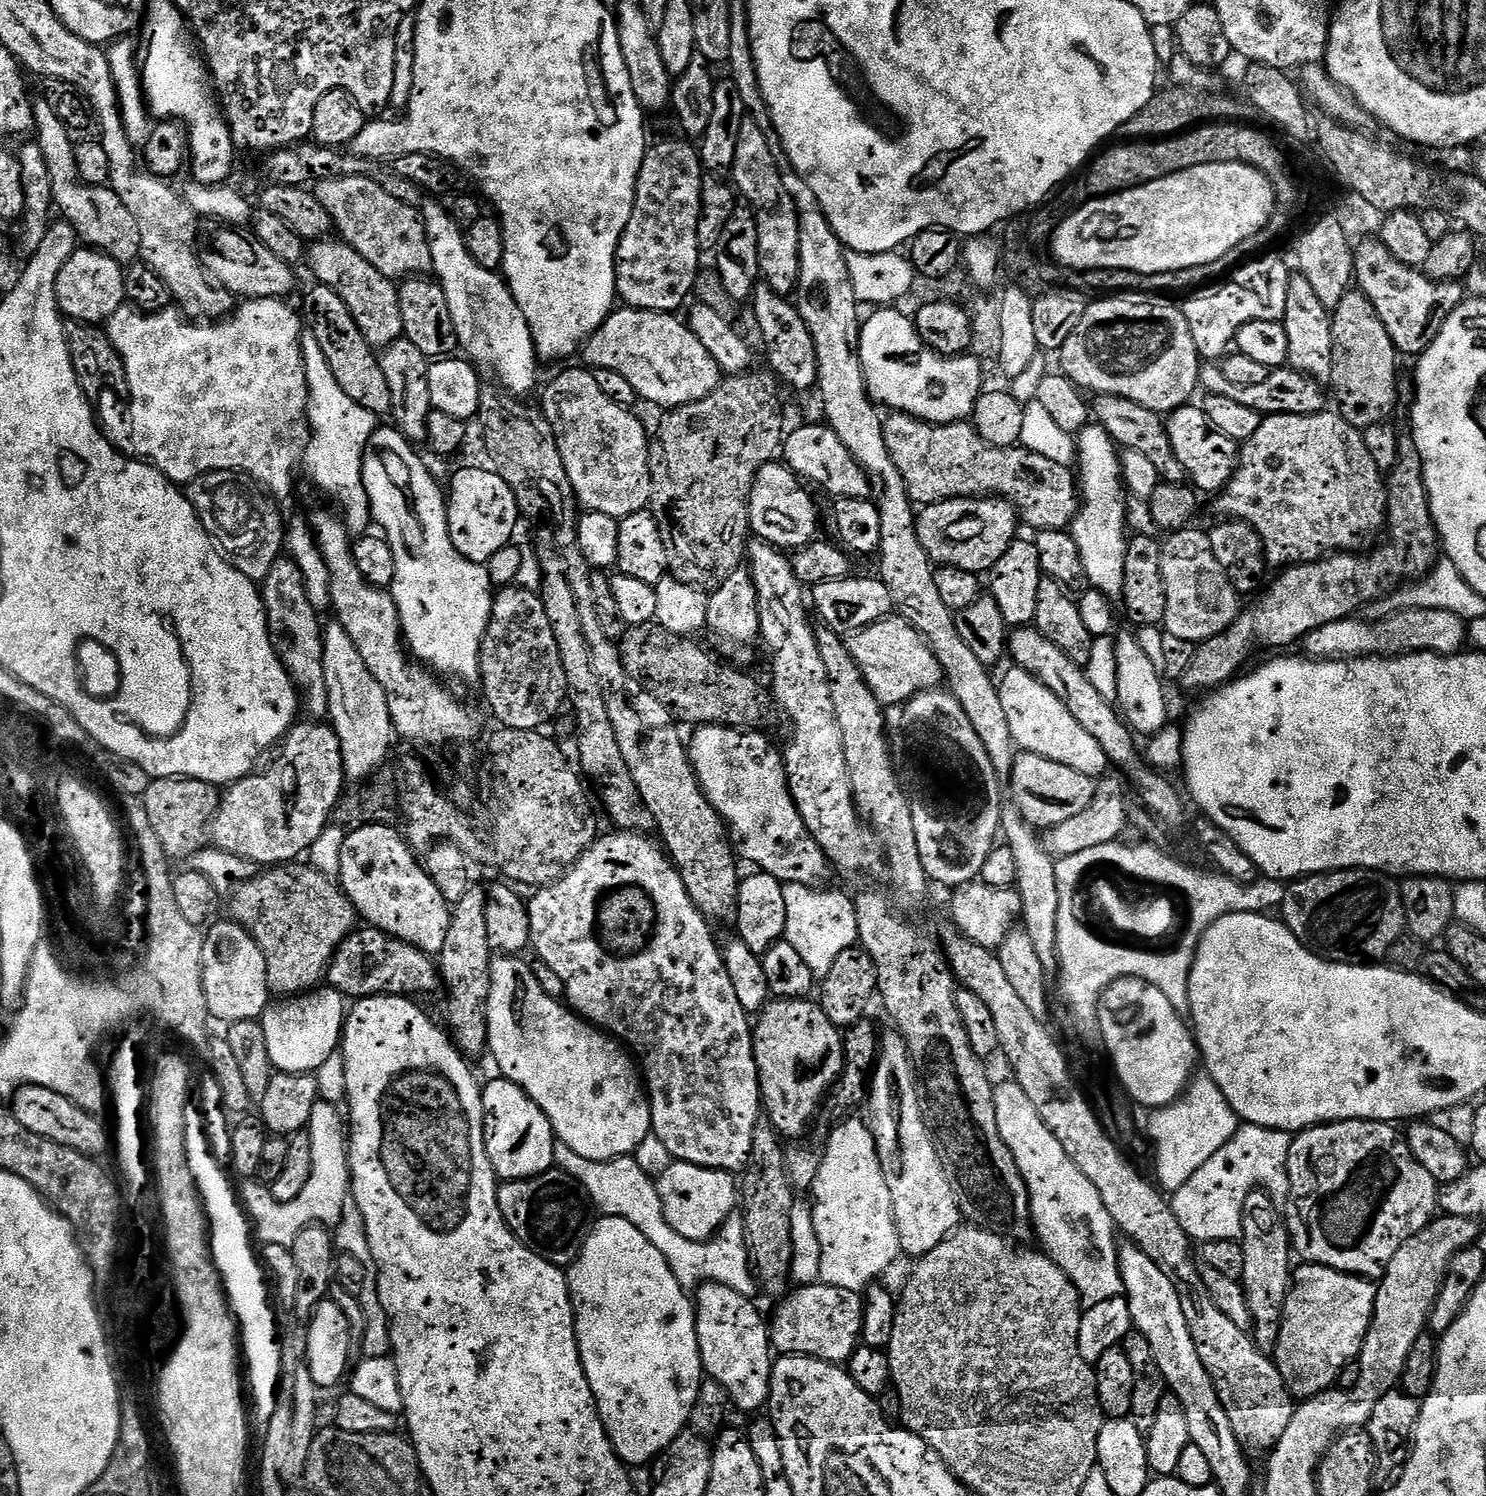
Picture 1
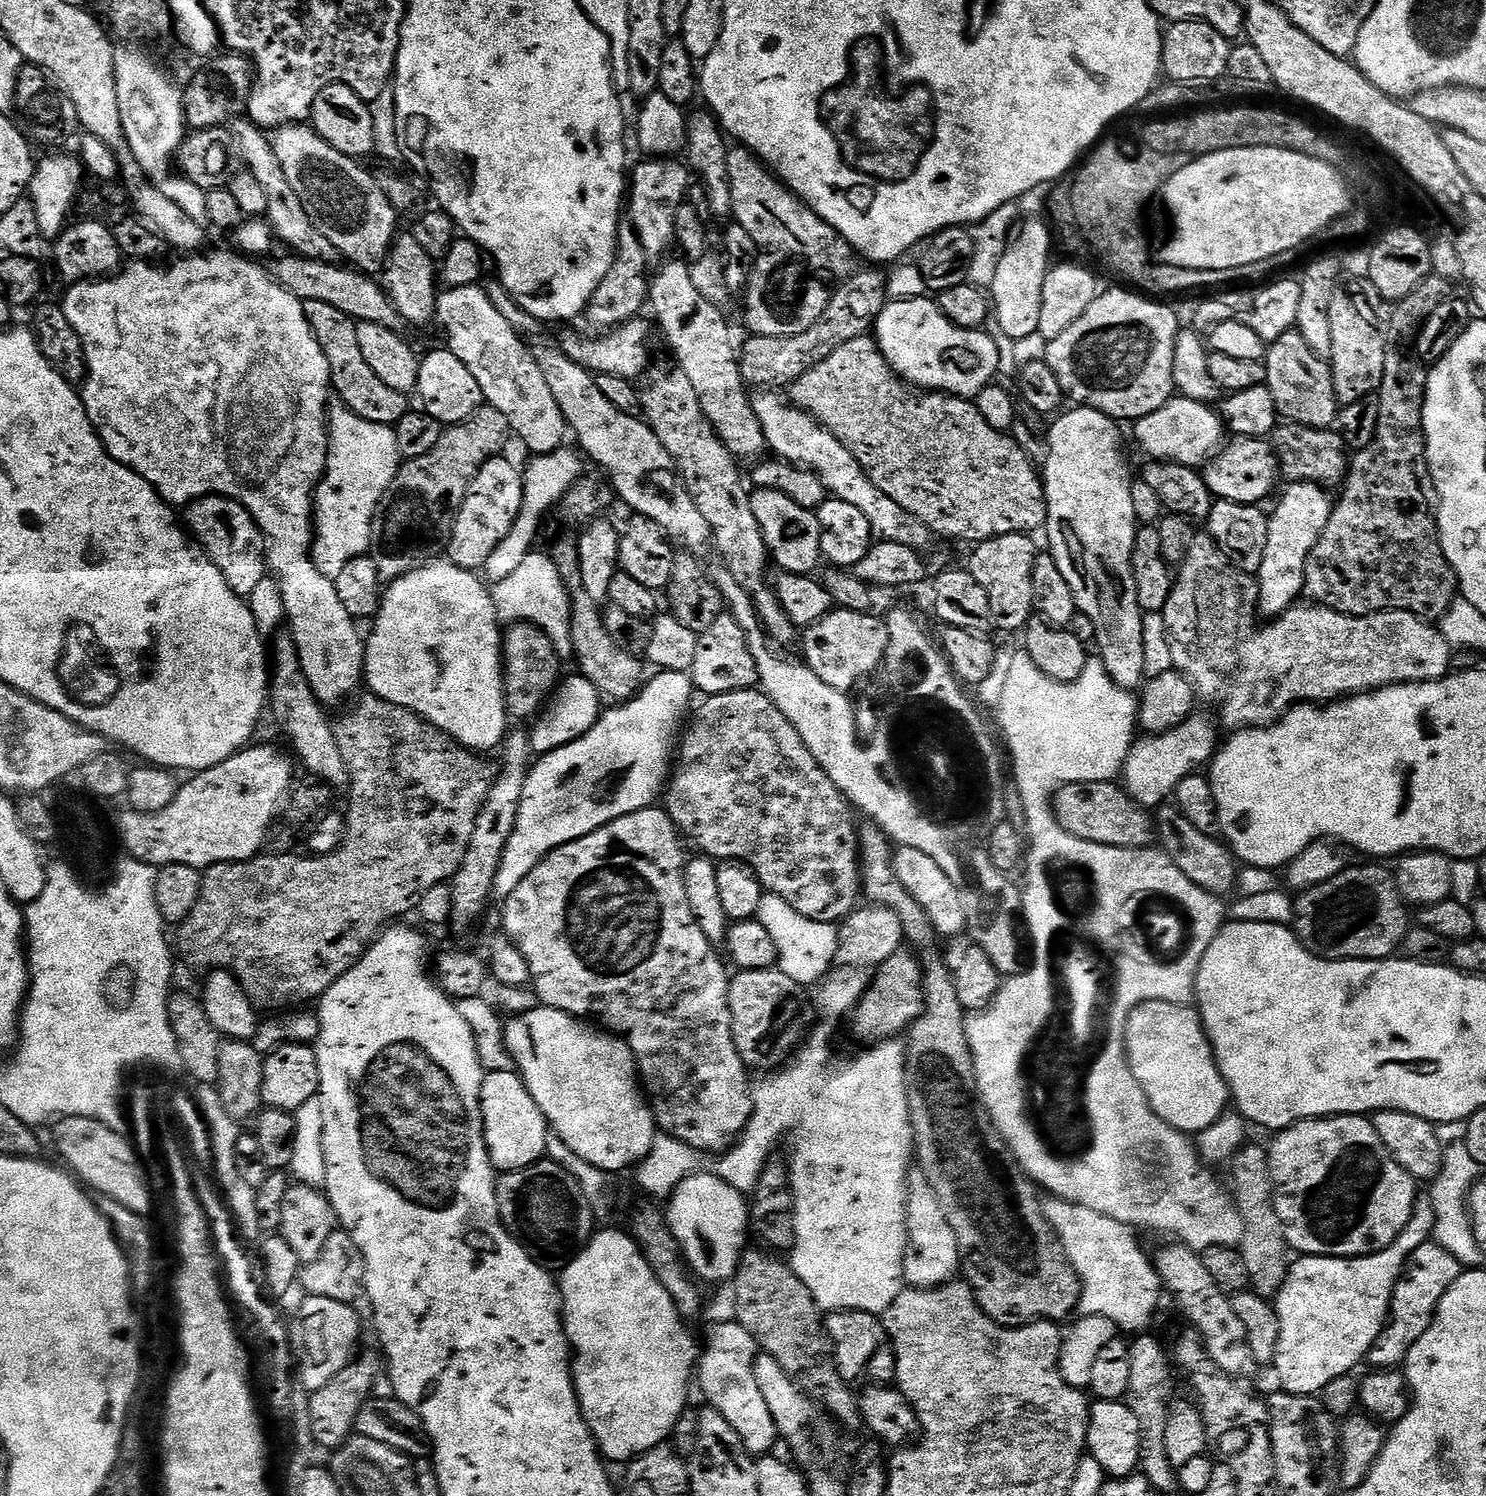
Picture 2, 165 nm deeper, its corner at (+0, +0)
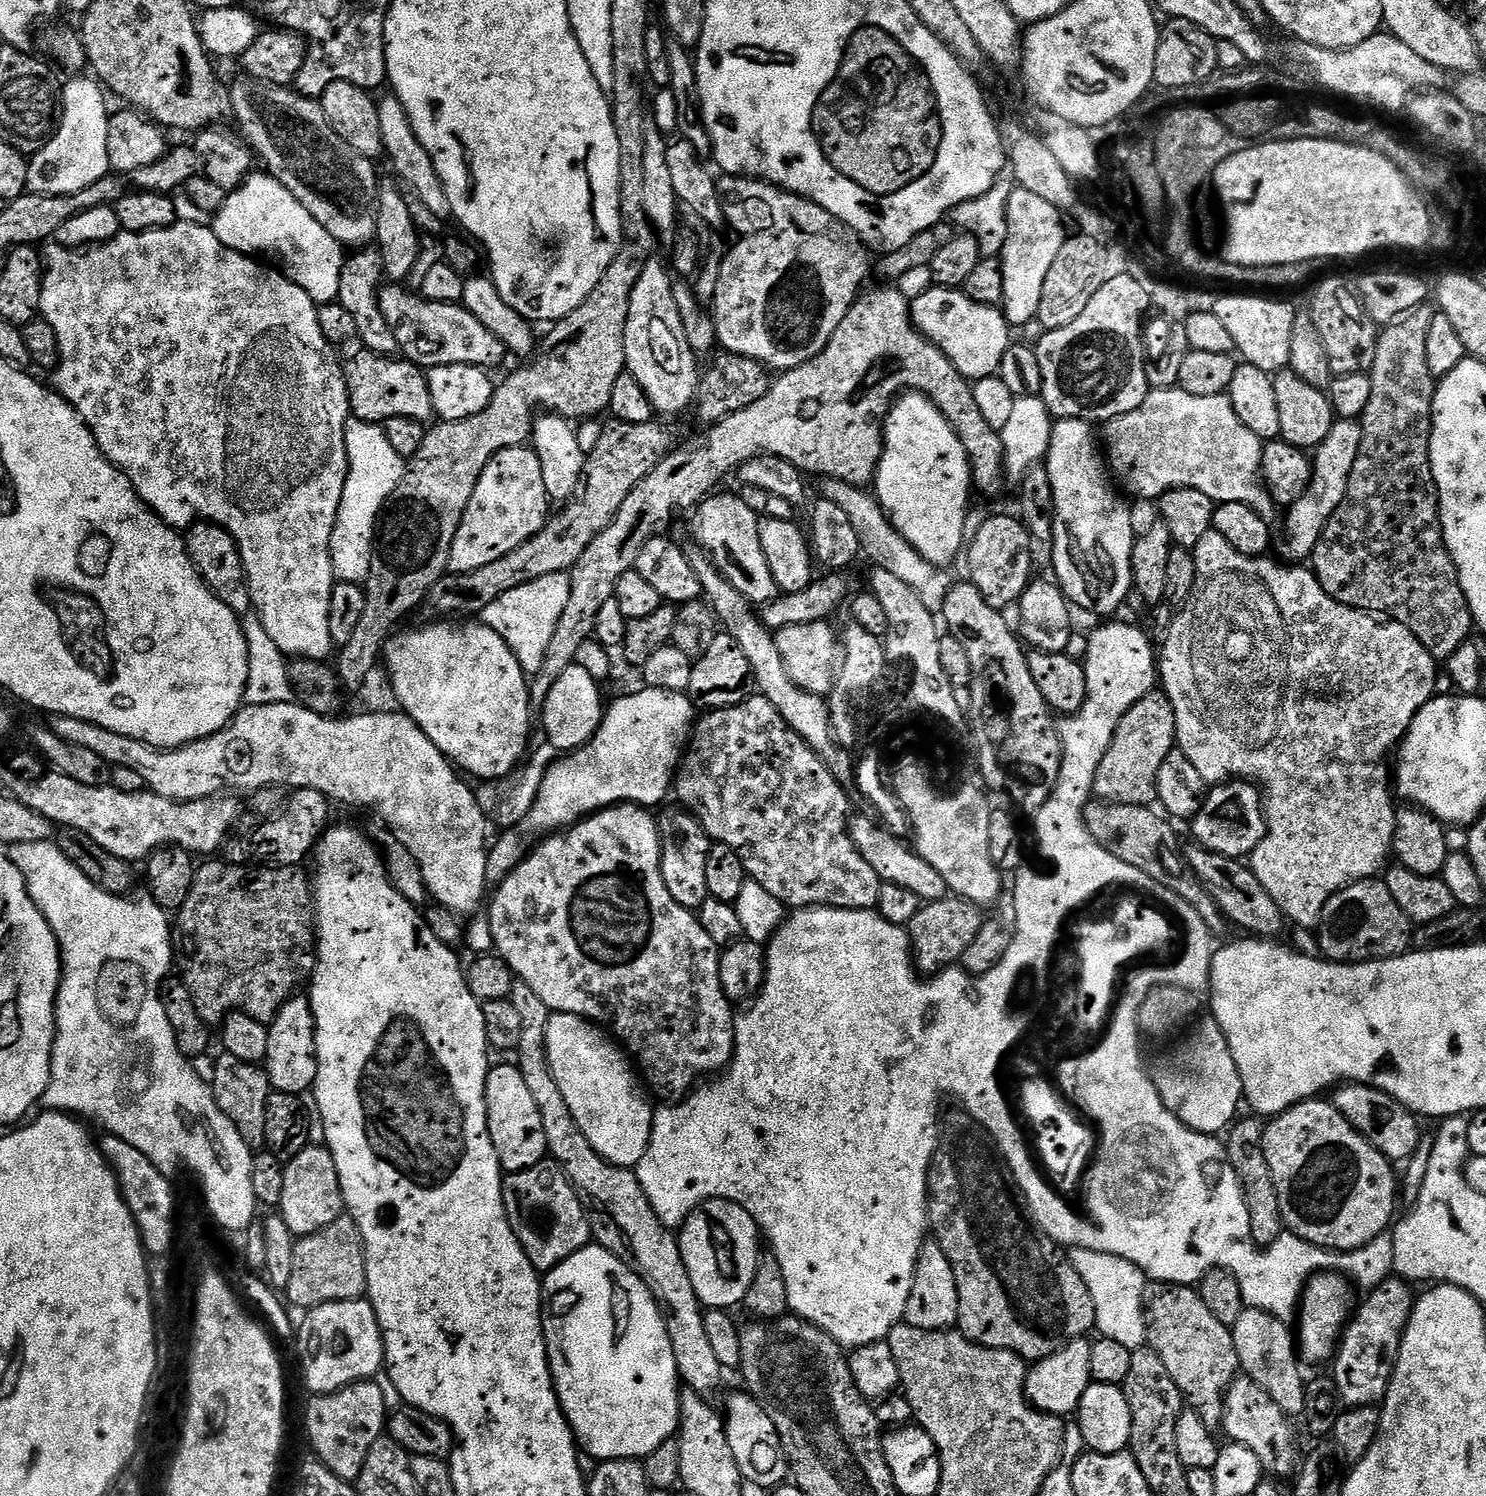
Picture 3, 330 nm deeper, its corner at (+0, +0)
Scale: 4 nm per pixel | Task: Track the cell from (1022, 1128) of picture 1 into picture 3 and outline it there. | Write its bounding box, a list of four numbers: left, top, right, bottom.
[1070,1248,1148,1350]

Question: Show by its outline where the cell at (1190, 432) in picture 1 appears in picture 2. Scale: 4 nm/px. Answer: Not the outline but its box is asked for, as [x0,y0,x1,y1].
[1202,435,1281,505]

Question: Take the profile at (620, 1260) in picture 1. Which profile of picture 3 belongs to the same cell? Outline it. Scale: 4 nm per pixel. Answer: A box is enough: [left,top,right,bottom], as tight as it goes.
[542,1246,682,1461]

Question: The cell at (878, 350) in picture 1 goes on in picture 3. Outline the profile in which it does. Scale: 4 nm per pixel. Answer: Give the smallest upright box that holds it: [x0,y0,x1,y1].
[911,286,1010,382]

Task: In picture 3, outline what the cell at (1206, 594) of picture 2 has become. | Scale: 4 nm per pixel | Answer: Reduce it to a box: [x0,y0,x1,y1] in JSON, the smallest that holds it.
[1158,552,1438,930]

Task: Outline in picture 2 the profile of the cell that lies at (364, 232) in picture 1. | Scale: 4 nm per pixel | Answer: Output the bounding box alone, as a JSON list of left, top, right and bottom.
[274,122,398,274]

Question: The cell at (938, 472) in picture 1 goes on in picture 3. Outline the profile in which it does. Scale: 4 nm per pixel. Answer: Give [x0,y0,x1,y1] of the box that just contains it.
[528,286,1006,709]

